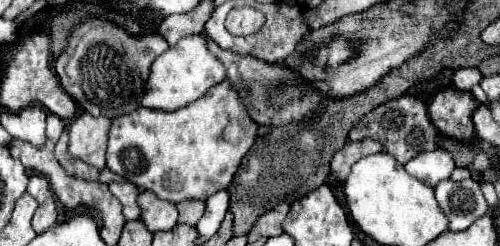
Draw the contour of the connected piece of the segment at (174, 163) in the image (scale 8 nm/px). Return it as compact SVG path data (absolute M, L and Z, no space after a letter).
M222 80L206 96L178 112L154 112L140 106L126 116L114 118L106 166L140 190L152 190L162 200L174 204L192 198L206 200L230 186L240 160L256 142L256 130L258 122L238 98L238 88L230 80Z

